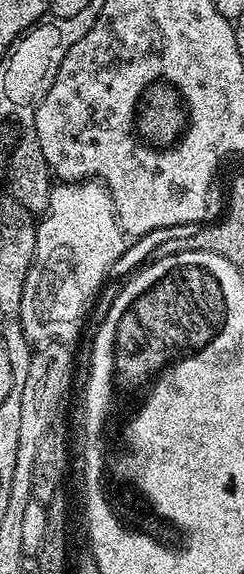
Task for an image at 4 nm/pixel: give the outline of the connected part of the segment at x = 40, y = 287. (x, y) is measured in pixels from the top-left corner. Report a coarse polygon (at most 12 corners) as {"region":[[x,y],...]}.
{"region":[[100,180],[52,185],[23,282],[30,345],[73,342],[126,247]]}

